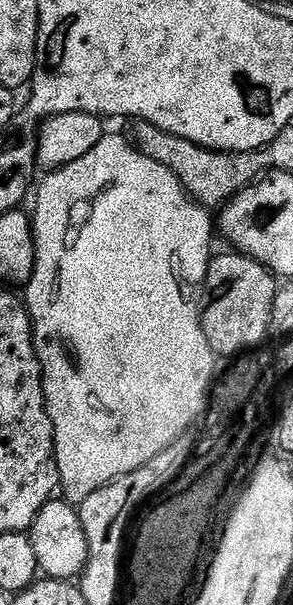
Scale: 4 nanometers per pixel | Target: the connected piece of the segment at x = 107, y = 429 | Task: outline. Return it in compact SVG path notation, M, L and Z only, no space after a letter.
M113 132L106 133L104 138L87 152L87 156L79 156L75 164L67 164L63 168L44 175L41 187L35 190L37 207L31 210L33 219L33 235L35 235L35 272L31 280L23 288L23 301L29 310L29 319L33 325L33 343L37 349L37 359L41 365L41 379L45 389L45 407L53 425L53 452L57 459L59 486L64 497L74 504L80 504L99 488L116 478L135 472L143 464L147 464L159 452L168 448L176 438L186 433L188 426L198 425L204 415L209 401L209 392L215 381L213 362L215 355L211 345L204 336L201 323L203 299L206 297L206 282L210 259L215 254L213 249L213 230L215 234L215 218L205 207L190 198L183 184L171 172L171 168L163 168L163 164L155 164L151 156L143 156L128 137L120 138Z

